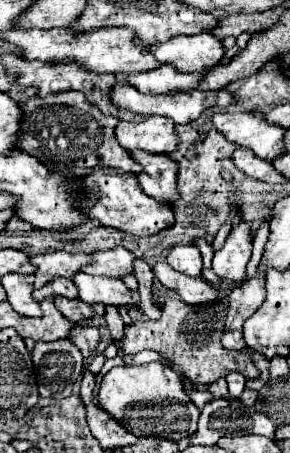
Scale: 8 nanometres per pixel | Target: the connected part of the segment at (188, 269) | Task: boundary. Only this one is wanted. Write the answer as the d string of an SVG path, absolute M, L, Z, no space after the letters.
M178 244L178 246L172 246L168 250L166 262L174 270L184 272L188 276L200 276L200 272L202 272L202 258L200 258L200 252L198 252L198 248L194 244Z

